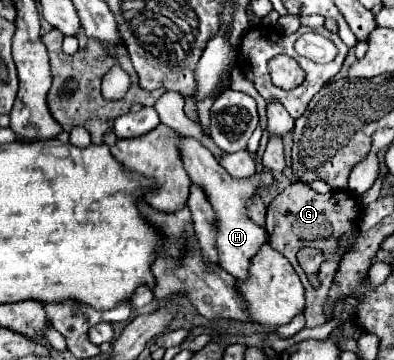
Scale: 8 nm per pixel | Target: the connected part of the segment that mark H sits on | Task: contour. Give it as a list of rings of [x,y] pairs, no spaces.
[[[185,137],[181,141],[181,159],[183,165],[191,177],[191,181],[195,185],[201,185],[201,189],[205,189],[205,195],[209,195],[209,201],[213,205],[213,213],[215,213],[215,227],[217,227],[217,237],[215,237],[215,245],[217,245],[217,253],[219,253],[219,265],[231,273],[237,279],[245,279],[247,277],[247,265],[249,259],[259,251],[259,247],[263,243],[267,243],[265,231],[255,225],[247,215],[247,201],[259,193],[265,187],[271,187],[275,183],[275,177],[267,171],[257,171],[253,177],[245,177],[245,179],[233,179],[229,177],[229,173],[225,173],[225,169],[215,161],[215,157],[211,155],[209,149],[205,149],[197,139]]]

